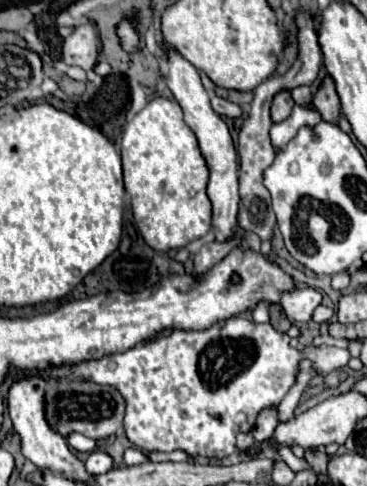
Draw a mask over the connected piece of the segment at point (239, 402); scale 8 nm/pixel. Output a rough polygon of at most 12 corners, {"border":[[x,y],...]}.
{"border":[[231,317],[49,369],[115,387],[127,439],[229,457],[351,353]]}

